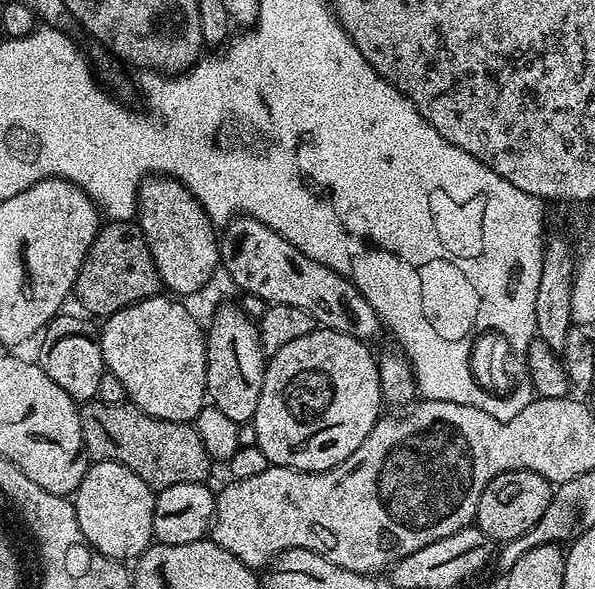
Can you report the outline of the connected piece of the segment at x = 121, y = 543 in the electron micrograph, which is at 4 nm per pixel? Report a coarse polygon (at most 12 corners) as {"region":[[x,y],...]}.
{"region":[[114,460],[71,499],[83,538],[133,562],[154,543],[157,497]]}

